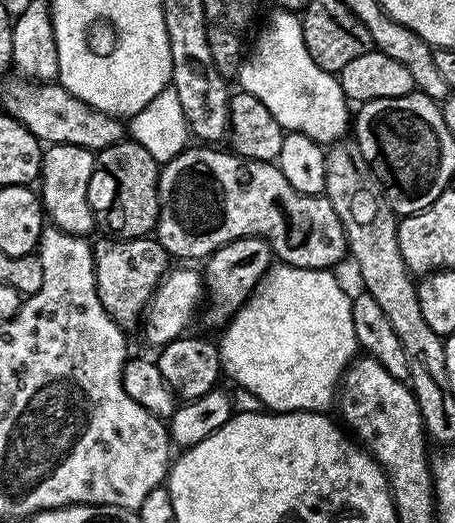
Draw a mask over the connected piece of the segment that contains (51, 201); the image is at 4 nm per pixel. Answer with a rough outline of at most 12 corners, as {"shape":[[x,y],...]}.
{"shape":[[50,145],[42,153],[40,198],[61,231],[94,227],[90,178],[95,152]]}

